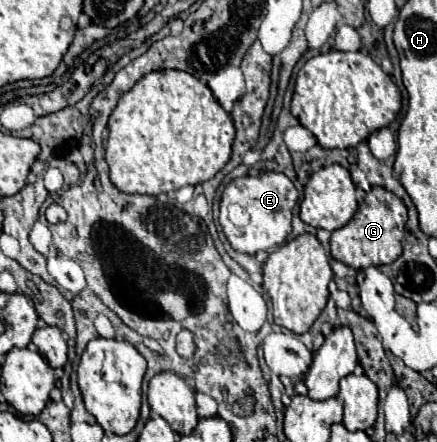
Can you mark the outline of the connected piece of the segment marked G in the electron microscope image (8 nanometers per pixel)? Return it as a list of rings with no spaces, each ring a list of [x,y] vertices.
[[[374,186],[366,194],[366,198],[360,204],[358,212],[354,214],[354,218],[346,226],[332,232],[330,254],[332,254],[332,258],[336,258],[356,270],[364,270],[368,266],[392,264],[402,252],[406,220],[408,220],[408,210],[406,210],[404,202],[390,190],[384,190],[382,186]]]

